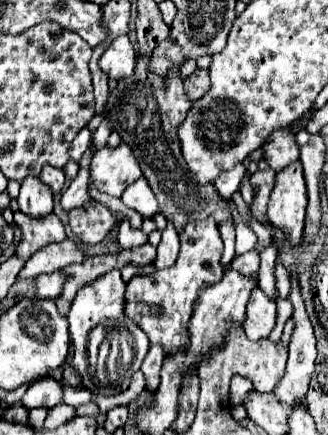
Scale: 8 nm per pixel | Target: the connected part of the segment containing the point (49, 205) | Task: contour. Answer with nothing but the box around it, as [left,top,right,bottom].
[17,177,53,217]

